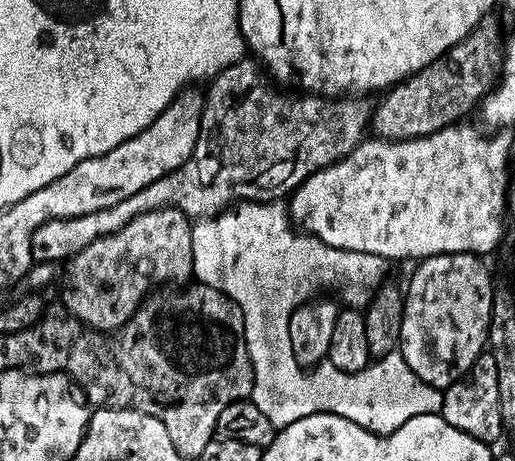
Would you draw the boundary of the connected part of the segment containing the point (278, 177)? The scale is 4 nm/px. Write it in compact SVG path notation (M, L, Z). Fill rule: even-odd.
M248 56L241 57L239 62L235 62L221 74L217 74L207 83L207 86L200 117L198 144L194 144L194 152L189 158L177 170L162 176L162 180L154 180L154 184L142 188L142 192L134 192L134 196L122 200L122 204L114 204L114 208L102 208L98 212L73 218L46 220L46 224L39 226L32 237L33 263L63 263L78 252L82 252L86 244L118 232L120 228L130 224L134 216L142 216L142 212L171 208L181 210L190 220L199 220L223 214L233 204L275 202L283 199L291 195L292 191L314 172L354 152L356 145L365 141L370 130L374 106L371 101L368 103L367 97L317 96L303 92L281 92L270 81L261 63Z

